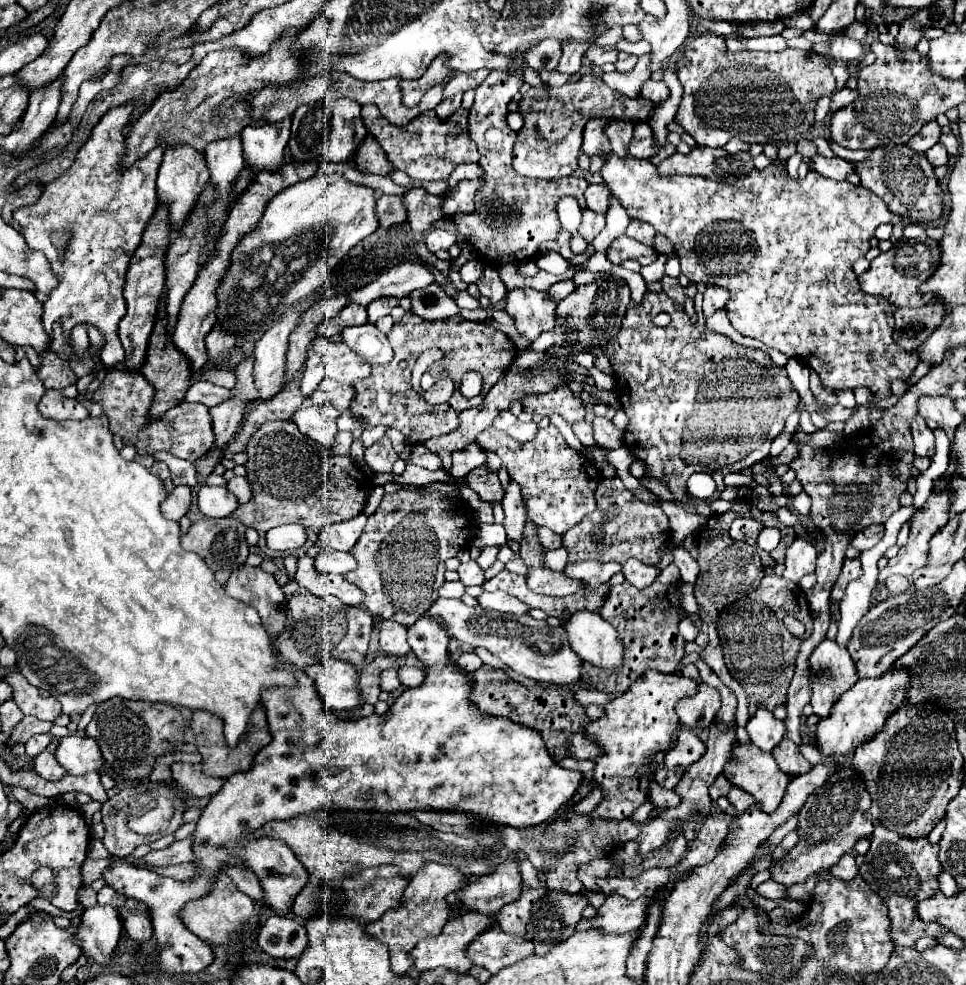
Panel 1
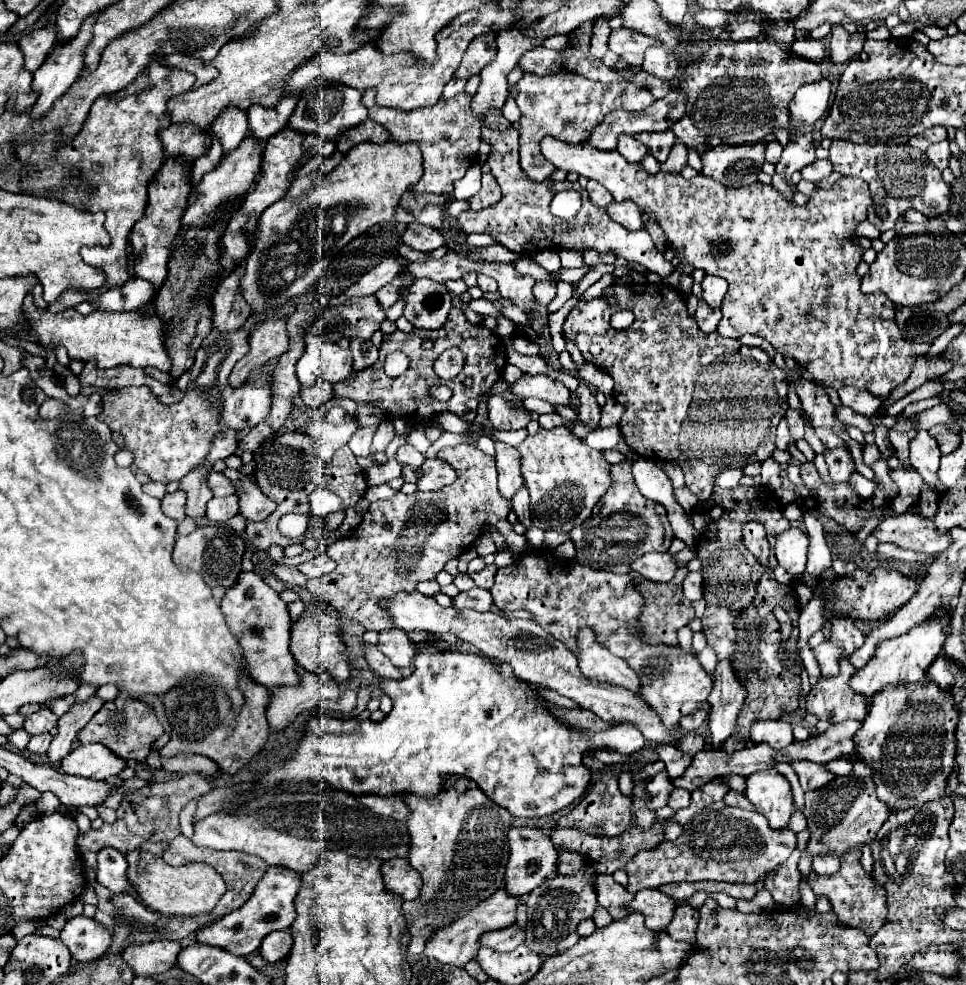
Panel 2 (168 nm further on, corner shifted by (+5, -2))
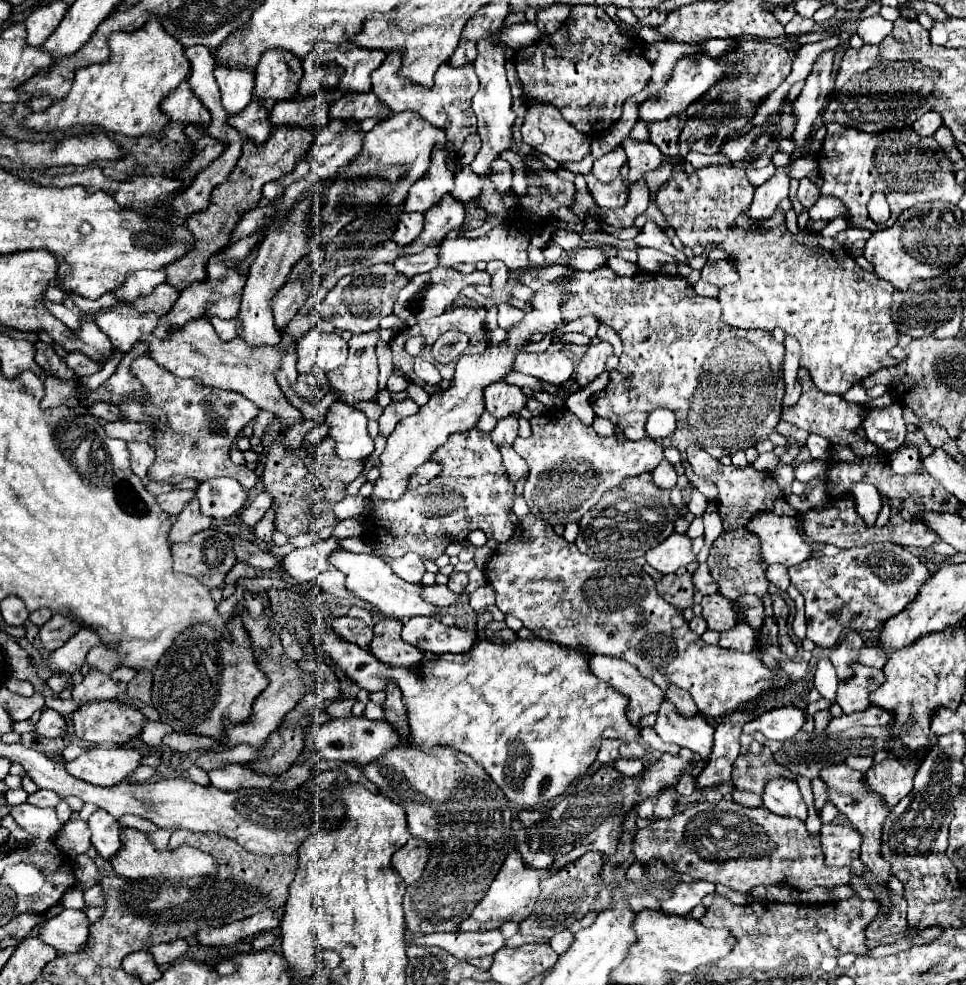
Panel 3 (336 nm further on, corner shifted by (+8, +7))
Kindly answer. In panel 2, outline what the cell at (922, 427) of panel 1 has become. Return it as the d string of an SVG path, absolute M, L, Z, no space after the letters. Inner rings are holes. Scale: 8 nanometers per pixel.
M920 430L916 438L910 442L910 462L922 474L924 482L930 486L938 486L938 468L940 468L940 448L936 440L926 432Z

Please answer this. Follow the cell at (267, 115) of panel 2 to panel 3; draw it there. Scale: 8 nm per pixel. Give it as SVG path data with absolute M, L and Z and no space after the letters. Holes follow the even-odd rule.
M267 51L255 73L253 93L267 105L273 105L275 101L289 101L297 95L301 77L303 67L299 59L287 51Z

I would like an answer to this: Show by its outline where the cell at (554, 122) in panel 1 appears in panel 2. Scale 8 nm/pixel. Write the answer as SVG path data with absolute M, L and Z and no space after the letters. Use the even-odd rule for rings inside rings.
M560 68L550 76L536 76L526 72L518 84L516 102L522 110L520 118L520 166L532 180L546 180L554 172L554 164L550 164L538 144L542 136L554 136L558 140L566 140L570 144L580 144L590 138L590 132L604 120L604 116L612 110L624 108L630 112L640 112L654 102L654 96L632 82L616 82L604 84L594 82L584 76L578 76L570 70Z

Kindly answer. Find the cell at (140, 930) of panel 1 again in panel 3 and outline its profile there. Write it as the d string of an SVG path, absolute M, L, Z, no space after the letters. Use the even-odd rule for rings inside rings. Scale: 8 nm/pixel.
M177 939L173 943L159 943L159 945L151 945L149 953L155 957L155 963L159 965L167 965L171 961L175 961L177 957L181 957L187 951L187 941L185 939Z

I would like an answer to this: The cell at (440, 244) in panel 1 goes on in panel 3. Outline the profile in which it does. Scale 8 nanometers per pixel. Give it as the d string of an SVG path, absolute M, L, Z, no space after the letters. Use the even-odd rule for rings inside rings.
M401 213L397 231L393 233L391 239L397 245L409 245L409 243L413 243L417 239L423 225L425 225L425 215L423 213Z

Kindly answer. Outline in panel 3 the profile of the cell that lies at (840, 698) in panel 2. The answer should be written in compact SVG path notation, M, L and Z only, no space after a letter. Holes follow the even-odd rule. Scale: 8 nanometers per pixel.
M853 663L851 667L855 675L845 681L839 681L839 687L837 687L837 705L847 715L867 709L871 705L869 693L875 691L875 687L879 687L885 679L881 669L865 667L861 663Z

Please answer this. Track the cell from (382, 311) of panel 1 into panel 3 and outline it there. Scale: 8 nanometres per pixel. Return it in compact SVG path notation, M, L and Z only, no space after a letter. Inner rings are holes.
M427 247L425 251L417 253L417 255L407 255L407 257L395 259L393 267L401 275L407 275L407 279L411 279L417 273L425 273L425 271L431 271L433 267L437 267L437 253L439 253L439 247Z

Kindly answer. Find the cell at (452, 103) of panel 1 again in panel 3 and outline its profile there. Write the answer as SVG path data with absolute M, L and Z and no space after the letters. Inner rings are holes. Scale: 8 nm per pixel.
M461 41L457 51L453 53L453 57L449 59L449 65L451 67L463 67L463 65L473 63L473 61L475 61L475 45L469 41Z

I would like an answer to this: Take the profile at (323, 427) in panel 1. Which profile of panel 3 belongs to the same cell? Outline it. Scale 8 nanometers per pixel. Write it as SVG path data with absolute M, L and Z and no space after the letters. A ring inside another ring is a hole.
M335 401L325 423L335 441L335 453L341 459L367 459L373 453L373 439L367 433L367 417L347 401Z

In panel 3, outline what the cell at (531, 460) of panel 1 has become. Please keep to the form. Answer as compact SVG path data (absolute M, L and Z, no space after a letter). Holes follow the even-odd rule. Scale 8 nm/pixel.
M569 409L561 411L551 411L539 417L533 417L531 421L531 437L521 439L517 437L513 443L513 449L529 463L531 473L529 479L525 481L525 491L523 497L531 509L531 513L545 523L551 525L567 525L567 523L579 523L579 519L603 497L605 491L617 487L625 477L641 475L645 471L653 471L661 459L663 459L663 447L655 443L651 437L645 437L641 441L617 441L615 437L601 439L593 427L583 425Z

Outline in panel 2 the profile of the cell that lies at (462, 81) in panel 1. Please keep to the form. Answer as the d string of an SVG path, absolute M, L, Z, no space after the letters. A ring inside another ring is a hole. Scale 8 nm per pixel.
M484 34L476 36L470 42L470 48L462 56L462 64L456 72L456 78L470 78L472 74L480 74L490 60L496 56L496 36L494 34Z

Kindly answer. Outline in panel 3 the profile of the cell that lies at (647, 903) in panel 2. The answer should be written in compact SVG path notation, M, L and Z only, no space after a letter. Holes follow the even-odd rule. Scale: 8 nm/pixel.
M709 881L679 883L675 885L671 897L661 899L659 905L661 905L661 911L667 915L687 915L711 891L715 891L715 883L709 883Z

